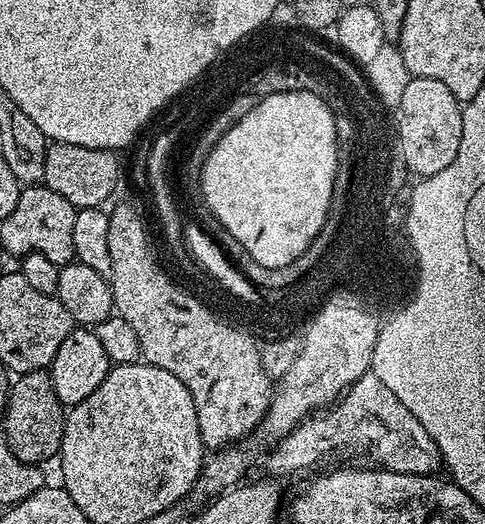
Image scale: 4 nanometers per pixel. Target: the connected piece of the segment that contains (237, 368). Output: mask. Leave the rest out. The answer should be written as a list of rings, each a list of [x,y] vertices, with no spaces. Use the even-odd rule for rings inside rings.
[[[114,206],[108,213],[108,222],[110,223],[110,284],[112,287],[112,304],[115,312],[122,319],[126,319],[126,323],[130,323],[130,327],[134,327],[134,335],[138,335],[141,358],[149,365],[162,367],[162,371],[170,371],[170,375],[174,375],[174,379],[178,379],[182,383],[182,387],[186,387],[186,391],[190,391],[190,399],[194,399],[194,407],[198,415],[198,431],[200,432],[200,438],[205,450],[217,451],[226,449],[229,446],[235,446],[237,443],[242,442],[240,440],[247,433],[248,435],[255,434],[260,421],[266,415],[274,392],[273,378],[264,370],[264,364],[260,362],[261,346],[257,344],[251,334],[238,331],[235,326],[226,327],[226,323],[222,322],[221,319],[216,319],[208,314],[208,312],[205,312],[204,309],[200,308],[200,305],[196,304],[196,301],[192,301],[192,298],[185,296],[184,293],[180,292],[180,289],[173,288],[172,284],[169,284],[165,280],[163,272],[160,272],[160,269],[157,269],[156,265],[153,265],[152,256],[149,256],[149,250],[154,246],[154,241],[148,238],[148,225],[144,222],[143,215],[134,206]]]

